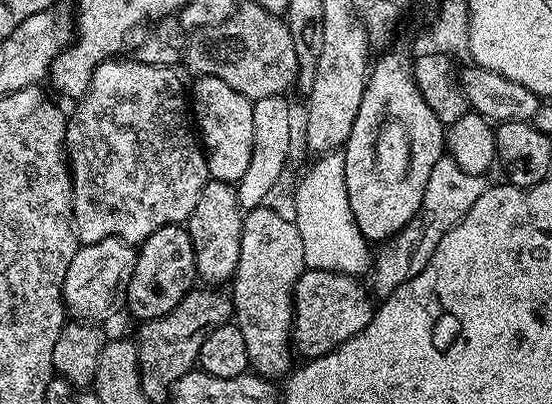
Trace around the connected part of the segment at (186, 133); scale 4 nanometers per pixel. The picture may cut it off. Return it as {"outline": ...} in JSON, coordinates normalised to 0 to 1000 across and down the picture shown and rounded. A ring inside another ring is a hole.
{"outline":[[[196,146],[172,168],[163,218],[138,252],[139,265],[127,277],[120,309],[116,371],[129,423],[130,554],[138,587],[154,606],[172,606],[183,592],[201,587],[225,604],[254,606],[292,562],[337,550],[380,441],[375,389],[350,312],[339,220],[317,181],[321,176],[312,163],[255,158],[241,146],[216,149],[223,146]],[[197,319],[245,319],[248,349],[230,349],[237,369],[230,384],[216,384],[216,394],[234,394],[237,413],[241,403],[245,413],[248,403],[255,413],[266,399],[266,374],[284,384],[284,354],[292,354],[292,394],[306,408],[310,399],[317,408],[321,394],[321,453],[328,463],[328,488],[306,493],[292,507],[292,498],[281,493],[259,498],[263,488],[252,483],[212,483],[205,463],[179,463],[179,453],[187,458],[187,394],[208,394],[208,384],[197,384]]]}

